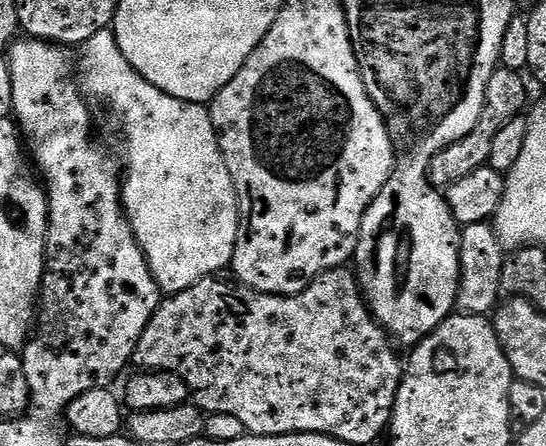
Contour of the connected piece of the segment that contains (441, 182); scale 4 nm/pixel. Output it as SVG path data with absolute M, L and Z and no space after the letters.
M501 67L495 69L492 79L488 79L480 119L476 119L476 125L472 127L472 131L468 131L468 135L464 135L464 139L452 142L447 149L440 151L432 159L432 163L426 172L426 178L434 184L435 189L445 190L447 185L456 183L457 180L464 179L467 175L472 175L472 171L488 164L492 153L492 139L500 132L500 127L504 127L504 123L508 123L513 117L519 116L527 108L527 78L525 76L522 78L522 76L523 74L517 69Z

